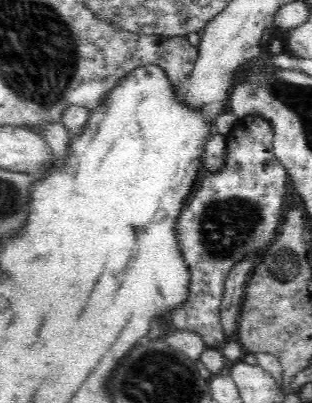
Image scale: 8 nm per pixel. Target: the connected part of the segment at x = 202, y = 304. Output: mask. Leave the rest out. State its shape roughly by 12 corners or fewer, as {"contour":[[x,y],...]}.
{"contour":[[262,117],[225,135],[225,164],[176,221],[187,299],[173,327],[229,340],[229,270],[259,259],[285,209]]}

